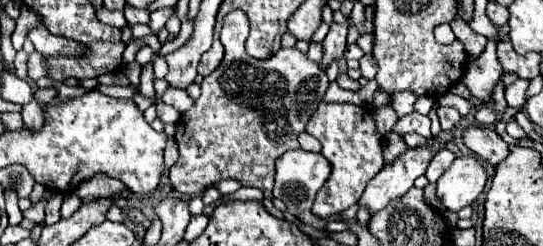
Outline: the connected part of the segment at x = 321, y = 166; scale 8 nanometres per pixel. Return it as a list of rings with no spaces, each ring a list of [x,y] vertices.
[[[300,148],[288,150],[284,152],[284,156],[276,160],[276,180],[274,180],[272,194],[274,198],[280,198],[286,204],[288,212],[294,214],[298,220],[302,220],[304,224],[310,224],[316,230],[326,230],[328,220],[320,220],[312,214],[312,202],[328,176],[330,176],[330,162],[322,158],[322,154],[312,154]]]

